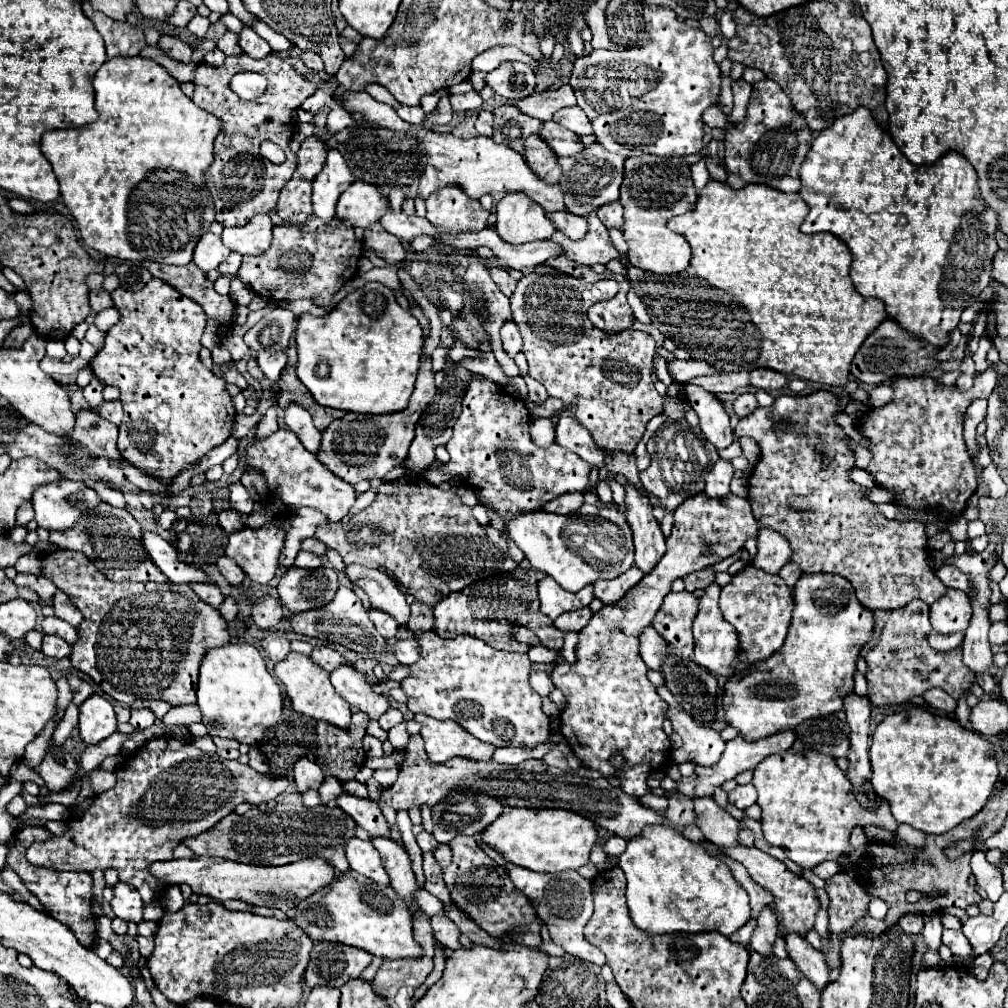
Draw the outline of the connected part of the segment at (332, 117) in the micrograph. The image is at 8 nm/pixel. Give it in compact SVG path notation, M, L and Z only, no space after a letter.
M336 103L336 105L330 107L330 115L328 115L328 123L326 125L328 125L330 133L338 133L338 131L342 131L342 129L346 129L350 125L358 125L358 121L348 111L338 107L338 103Z

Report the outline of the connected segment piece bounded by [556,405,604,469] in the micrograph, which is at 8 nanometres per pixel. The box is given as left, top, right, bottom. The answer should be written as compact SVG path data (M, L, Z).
M574 405L564 407L560 413L560 419L556 425L556 443L578 453L592 467L600 469L604 465L602 449L598 449L598 445L594 445L594 439L586 433L586 429L582 429L578 421L574 421Z

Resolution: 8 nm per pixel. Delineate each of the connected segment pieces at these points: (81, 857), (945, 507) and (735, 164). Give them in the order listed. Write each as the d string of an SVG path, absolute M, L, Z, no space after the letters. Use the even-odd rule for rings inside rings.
M158 737L146 741L132 759L126 761L118 771L118 783L116 787L100 793L94 797L88 811L82 813L82 817L74 817L70 821L70 829L56 837L52 835L44 843L32 843L26 851L26 859L32 865L48 867L54 871L88 871L94 869L106 869L112 867L118 871L120 881L134 885L140 893L144 903L150 903L160 897L160 891L166 889L166 883L152 877L146 867L152 861L168 861L172 859L172 849L190 835L198 835L202 831L208 831L214 827L222 817L226 817L230 811L234 811L240 803L260 805L274 801L278 795L282 795L288 787L286 777L274 777L274 775L262 775L254 771L250 765L242 765L240 761L220 759L218 753L206 753L196 749L192 743L186 743L182 739L174 737Z
M988 367L986 371L974 375L974 387L968 393L960 393L956 387L944 387L938 385L936 379L930 377L900 377L892 383L894 387L894 399L888 405L882 405L878 409L866 411L858 423L860 431L872 441L872 461L866 467L876 481L898 493L900 503L908 507L918 507L918 509L934 509L938 511L944 519L958 517L966 509L968 497L976 491L976 471L972 465L972 457L966 451L966 443L962 437L962 427L964 427L964 413L968 405L992 393L994 385L998 381L998 371L994 367Z
M772 79L754 83L748 113L742 123L726 131L724 165L728 171L728 185L740 189L748 183L762 183L786 193L800 191L800 165L814 141L806 119L792 107L780 85ZM762 125L766 129L762 129Z

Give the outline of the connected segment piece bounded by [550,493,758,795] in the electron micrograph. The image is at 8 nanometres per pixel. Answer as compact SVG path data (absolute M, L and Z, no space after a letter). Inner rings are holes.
M698 493L690 499L686 499L674 511L674 527L666 539L668 551L658 561L658 565L650 573L646 573L642 577L642 581L638 581L638 585L634 585L634 589L630 589L630 593L626 593L626 597L622 597L622 601L618 601L618 605L604 605L598 613L592 615L592 621L586 625L586 629L582 629L578 633L574 663L566 663L560 653L558 653L556 661L552 663L550 677L552 677L554 685L566 697L566 707L560 713L560 733L572 745L570 749L580 759L580 763L592 771L600 771L604 777L616 775L616 769L608 763L610 755L614 751L624 753L626 769L620 775L620 781L622 781L620 787L624 793L628 793L628 795L652 793L652 789L646 785L648 775L662 763L670 761L670 739L662 729L662 721L666 717L668 703L656 693L656 687L650 683L650 679L646 675L648 667L638 653L638 637L640 637L642 629L652 625L654 615L658 613L662 599L670 591L670 585L674 579L684 577L692 571L704 569L706 565L714 565L714 563L734 555L740 547L744 547L744 541L748 537L756 537L756 535L758 535L758 521L754 521L748 499L738 497L734 493L720 497L720 499L712 499L712 497L706 497L704 493ZM706 543L710 545L710 551L704 547Z

